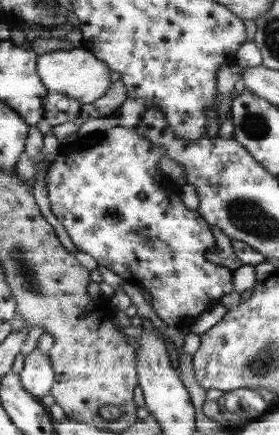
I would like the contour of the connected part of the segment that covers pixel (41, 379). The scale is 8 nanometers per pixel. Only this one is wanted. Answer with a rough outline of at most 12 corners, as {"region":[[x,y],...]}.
{"region":[[36,347],[19,376],[39,400],[50,399],[55,371],[48,353]]}

